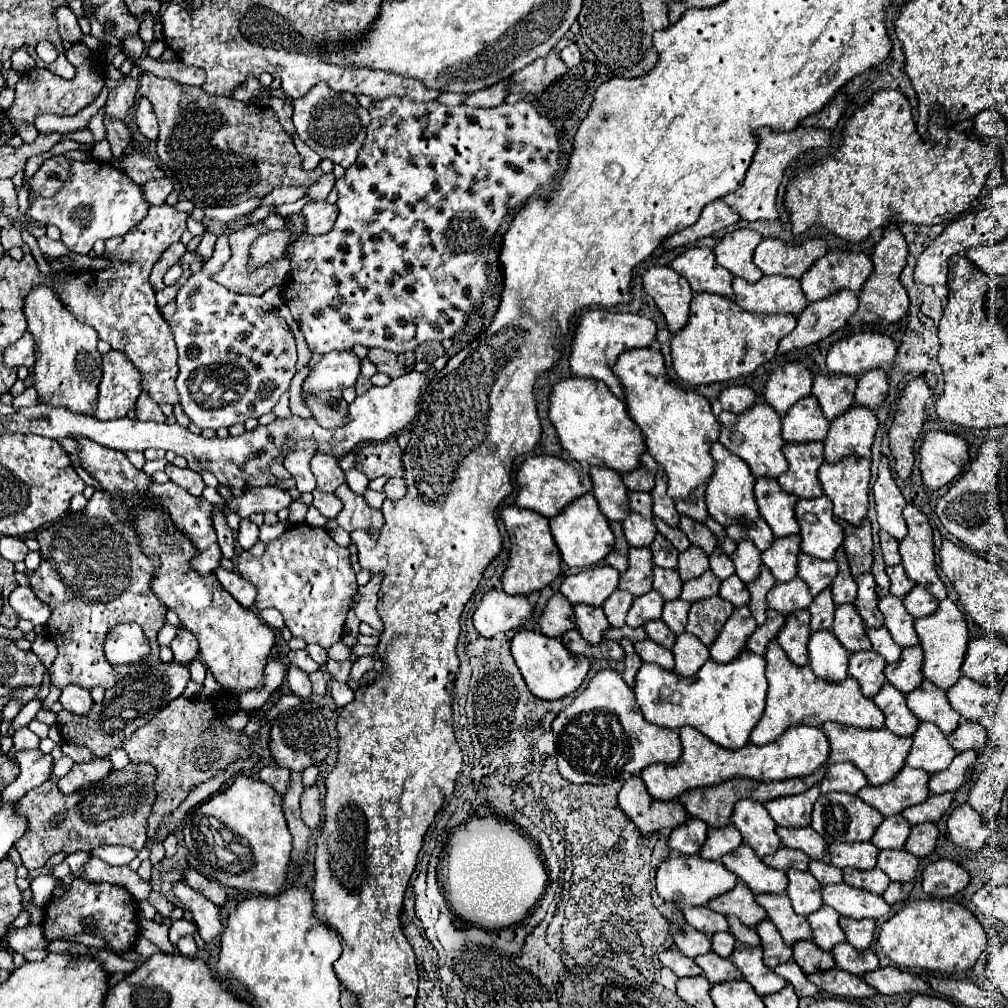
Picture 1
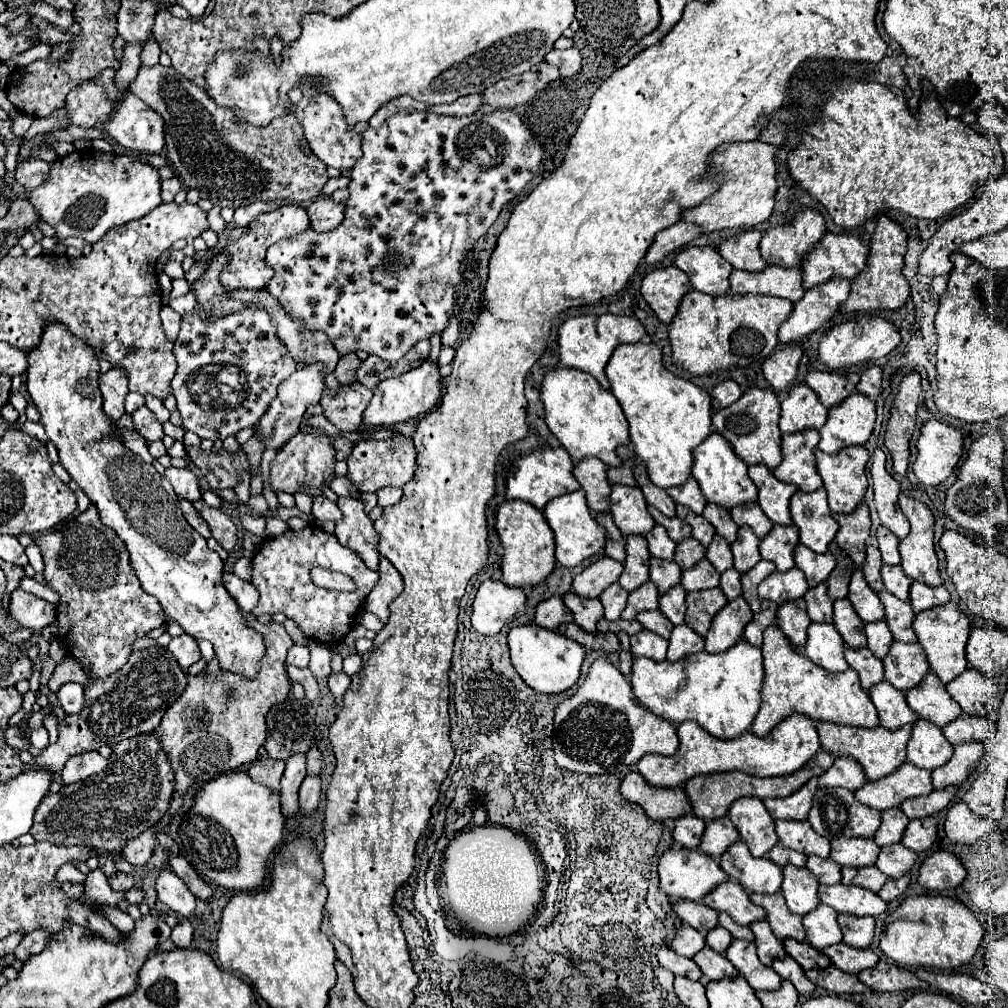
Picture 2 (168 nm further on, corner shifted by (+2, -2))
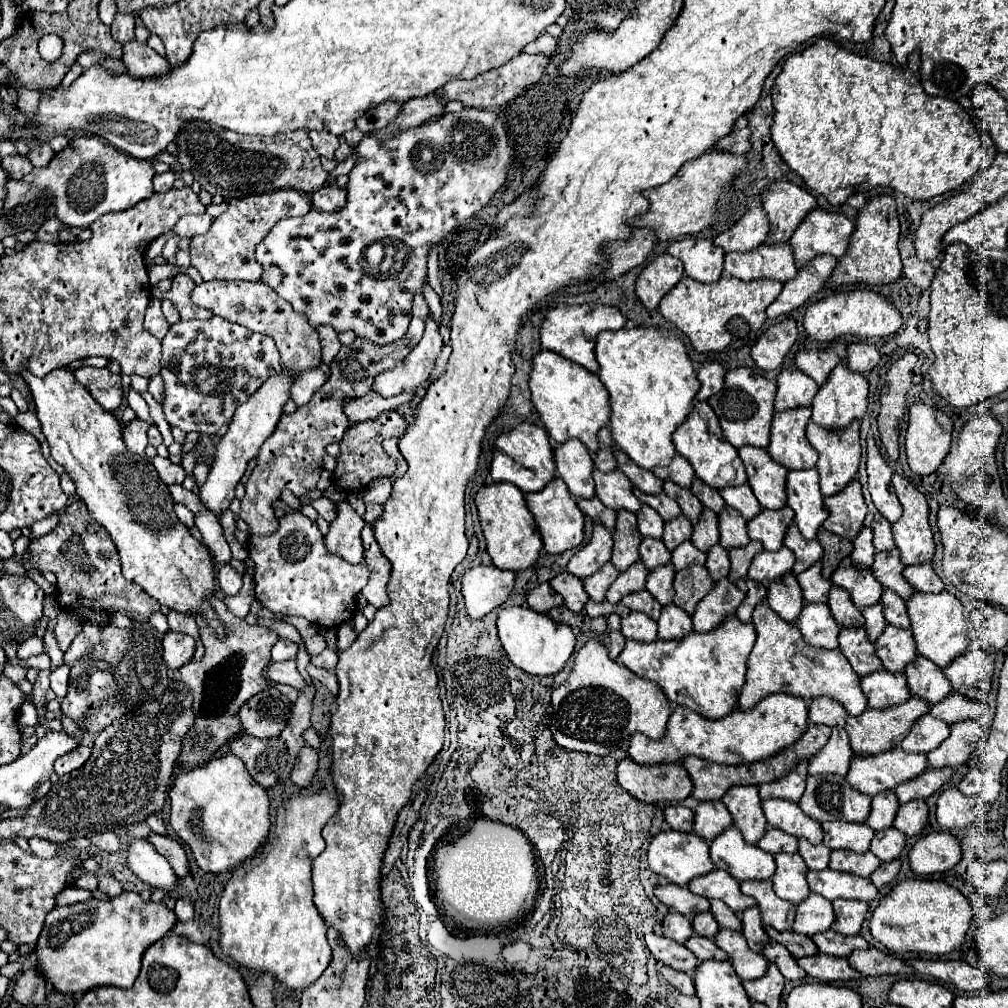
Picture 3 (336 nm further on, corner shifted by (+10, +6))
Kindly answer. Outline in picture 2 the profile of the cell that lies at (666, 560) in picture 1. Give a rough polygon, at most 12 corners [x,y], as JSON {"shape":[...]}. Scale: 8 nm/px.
{"shape":[[656,525],[644,535],[650,555],[674,561],[676,543]]}

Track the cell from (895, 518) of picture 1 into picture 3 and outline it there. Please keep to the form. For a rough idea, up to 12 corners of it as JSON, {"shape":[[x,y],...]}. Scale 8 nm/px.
{"shape":[[868,439],[868,491],[876,509],[896,523],[902,505],[892,469]]}

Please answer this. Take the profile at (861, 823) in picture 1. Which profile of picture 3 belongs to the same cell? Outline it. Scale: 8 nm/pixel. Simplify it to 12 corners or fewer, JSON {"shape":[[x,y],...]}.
{"shape":[[808,775],[800,809],[818,823],[862,823],[870,797],[840,775]]}

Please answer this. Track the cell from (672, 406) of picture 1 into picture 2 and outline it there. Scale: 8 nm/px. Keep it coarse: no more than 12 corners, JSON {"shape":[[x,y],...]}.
{"shape":[[654,343],[606,365],[636,455],[680,487],[712,433],[710,395]]}

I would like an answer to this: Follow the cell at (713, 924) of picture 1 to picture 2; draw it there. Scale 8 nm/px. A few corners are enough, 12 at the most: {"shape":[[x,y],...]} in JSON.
{"shape":[[696,901],[672,905],[682,923],[706,935],[718,927],[718,911]]}

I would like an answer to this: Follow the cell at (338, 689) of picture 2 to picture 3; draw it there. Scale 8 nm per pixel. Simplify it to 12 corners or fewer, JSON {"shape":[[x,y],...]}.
{"shape":[[324,649],[314,655],[312,661],[316,667],[334,671],[338,655],[332,649]]}

